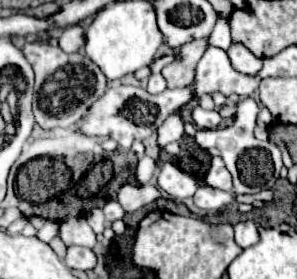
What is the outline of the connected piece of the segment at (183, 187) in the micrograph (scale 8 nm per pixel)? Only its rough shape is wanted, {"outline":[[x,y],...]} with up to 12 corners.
{"outline":[[162,163],[157,183],[163,198],[192,197],[198,181],[172,163]]}

